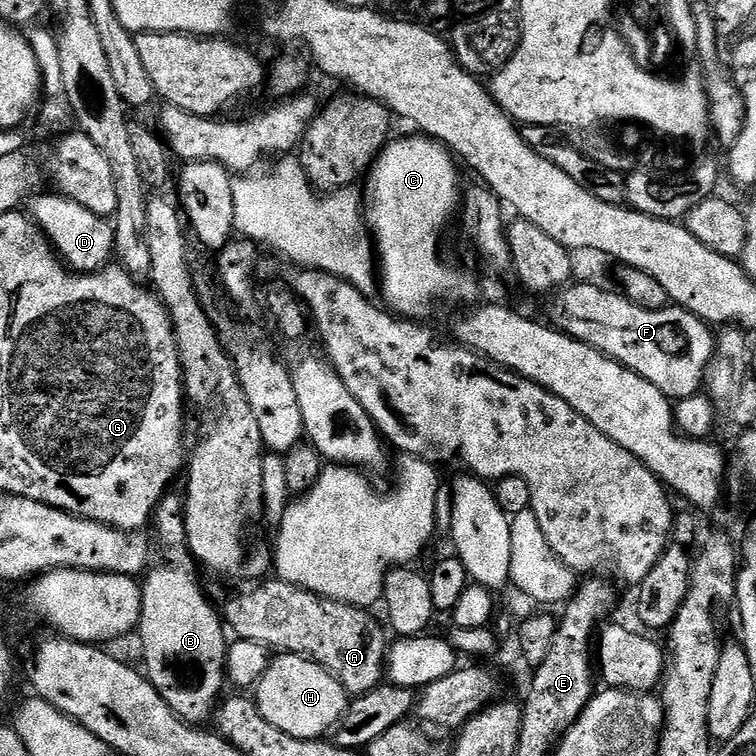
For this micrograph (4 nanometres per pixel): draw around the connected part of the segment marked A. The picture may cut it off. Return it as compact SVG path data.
M268 578L257 583L249 592L236 596L225 608L222 616L227 627L237 633L239 639L258 643L264 648L275 650L289 656L305 656L316 664L322 665L333 678L344 687L349 697L364 696L367 692L380 687L386 676L386 661L390 640L385 625L380 624L365 609L355 608L353 604L342 604L337 600L328 600L324 596L316 596L279 578Z

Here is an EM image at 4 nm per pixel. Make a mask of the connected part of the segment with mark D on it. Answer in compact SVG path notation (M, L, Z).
M63 194L55 195L37 195L31 201L31 204L33 203L32 209L30 209L32 219L47 234L53 249L69 269L78 272L100 271L114 256L116 233L113 225L105 217L95 216L86 206L74 202L70 197Z

